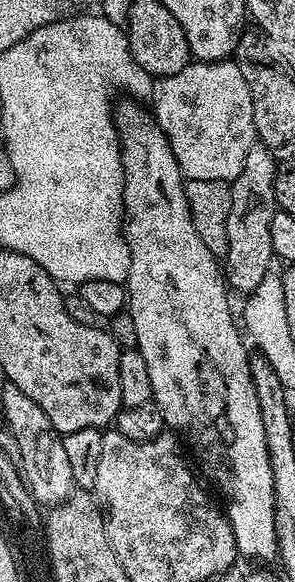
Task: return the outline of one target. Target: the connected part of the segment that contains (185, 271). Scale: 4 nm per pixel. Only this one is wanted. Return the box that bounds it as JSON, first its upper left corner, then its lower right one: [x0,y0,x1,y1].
[114,101,278,562]

